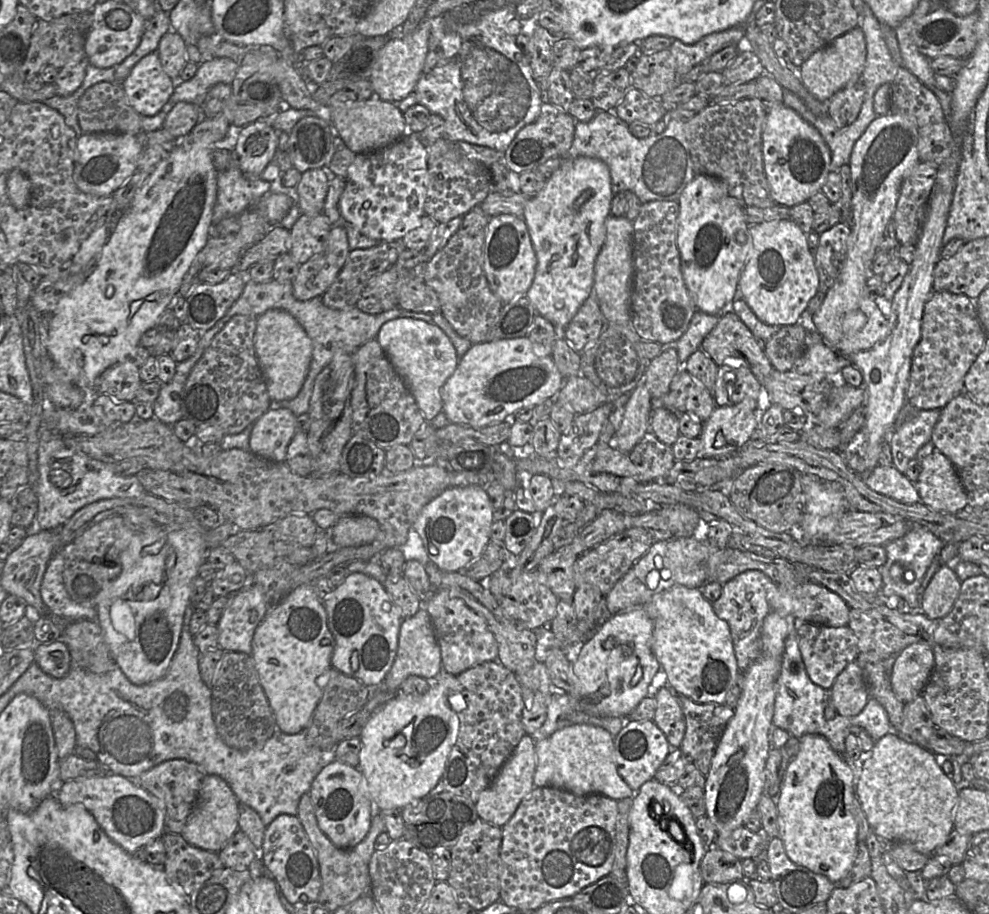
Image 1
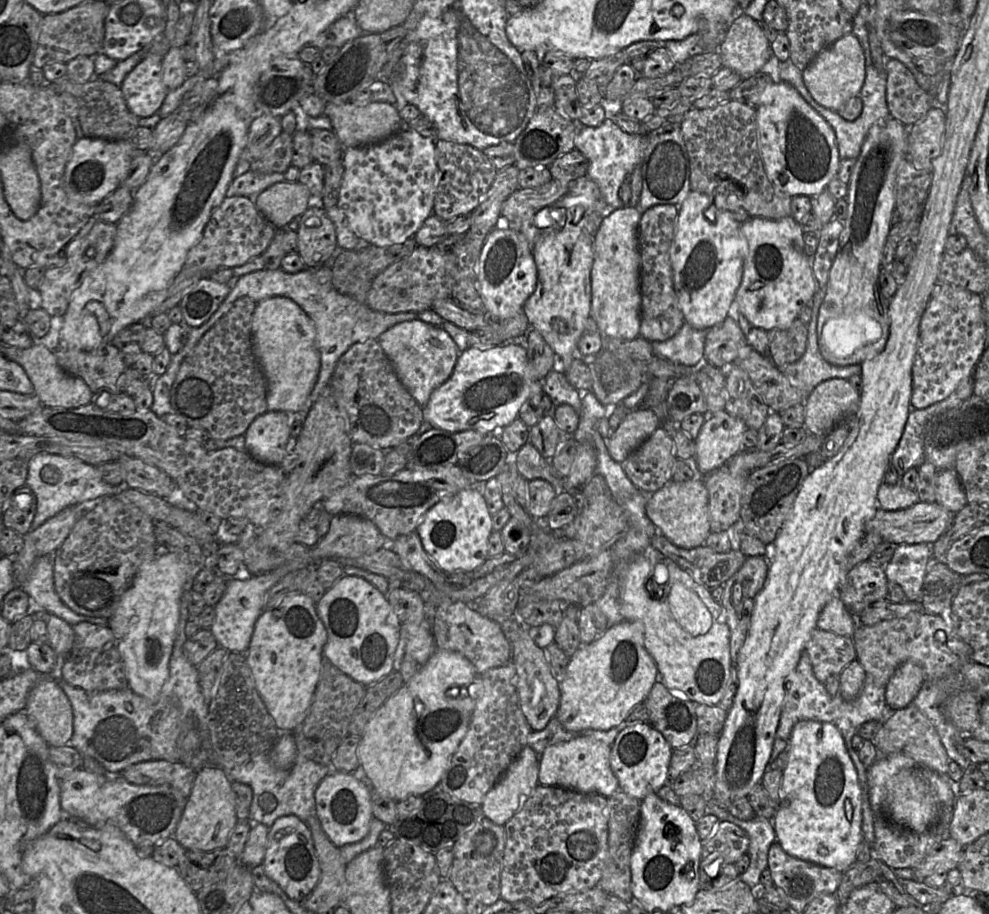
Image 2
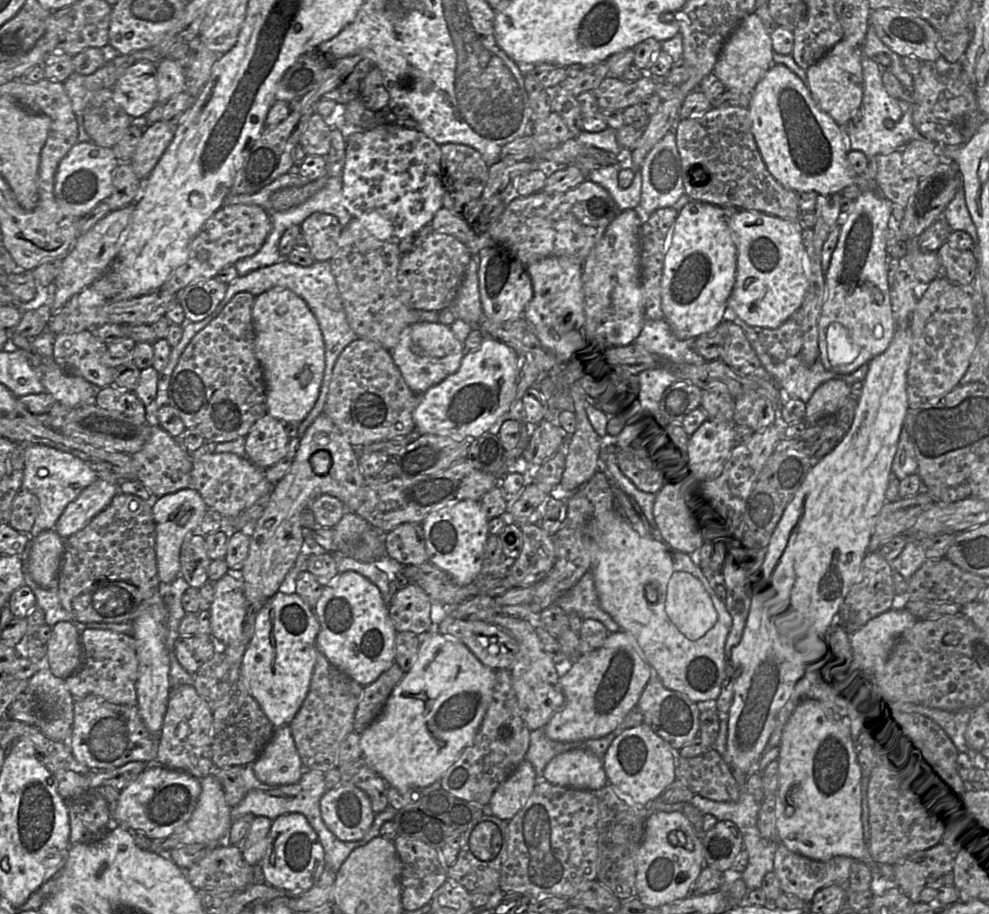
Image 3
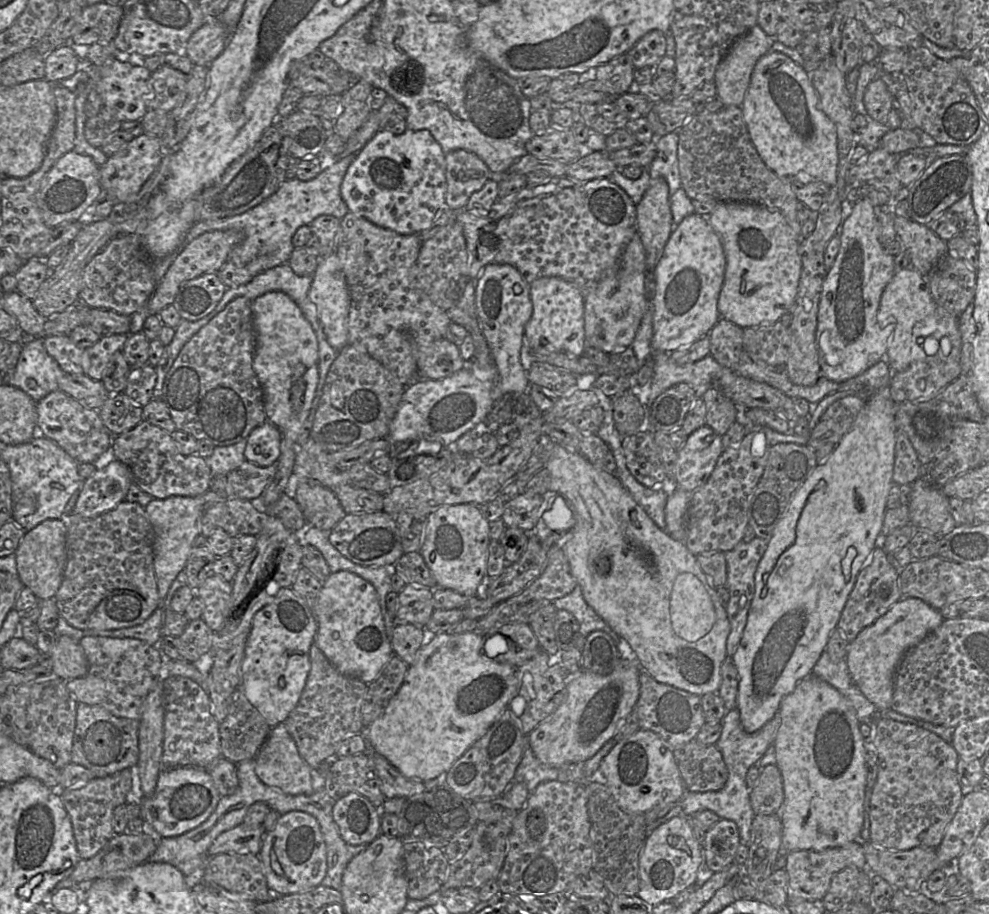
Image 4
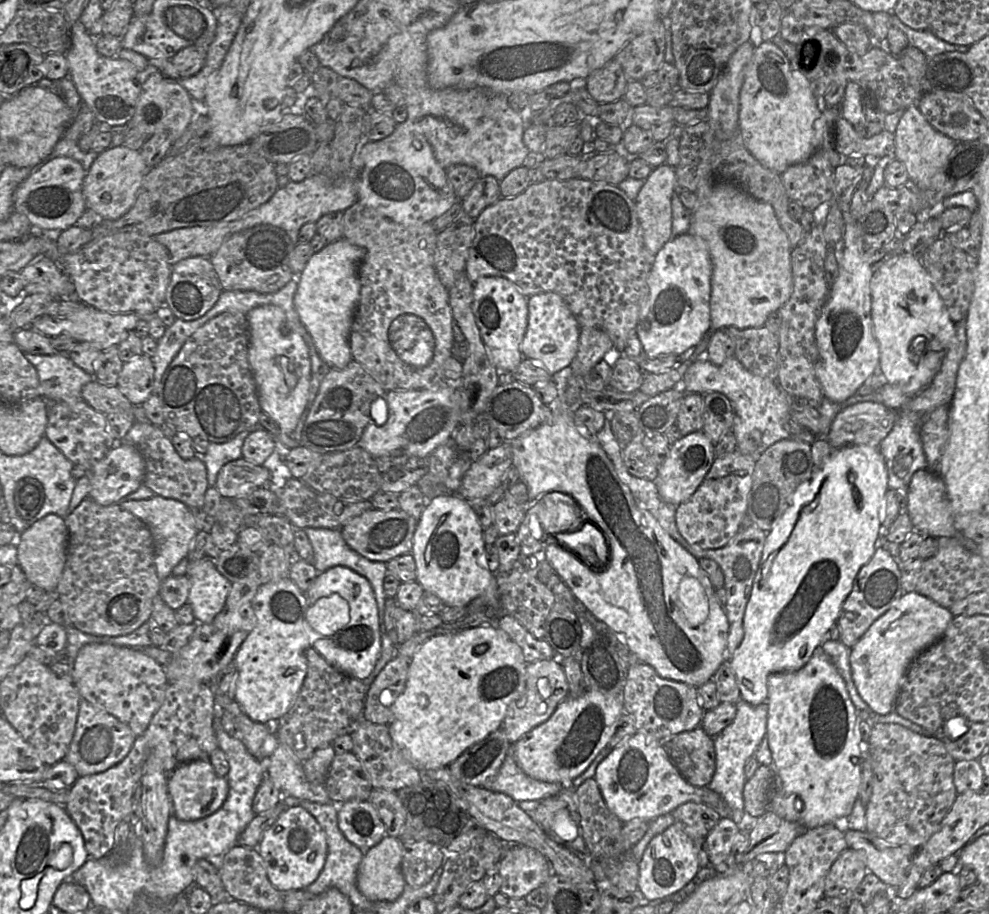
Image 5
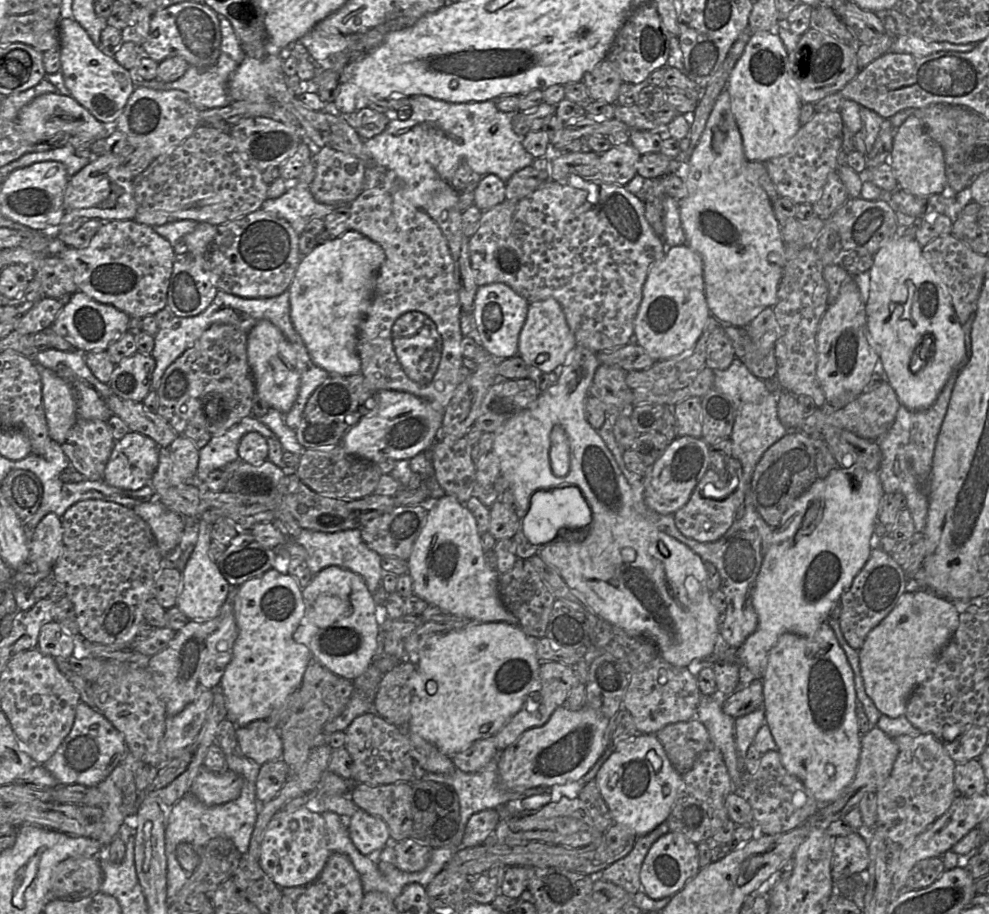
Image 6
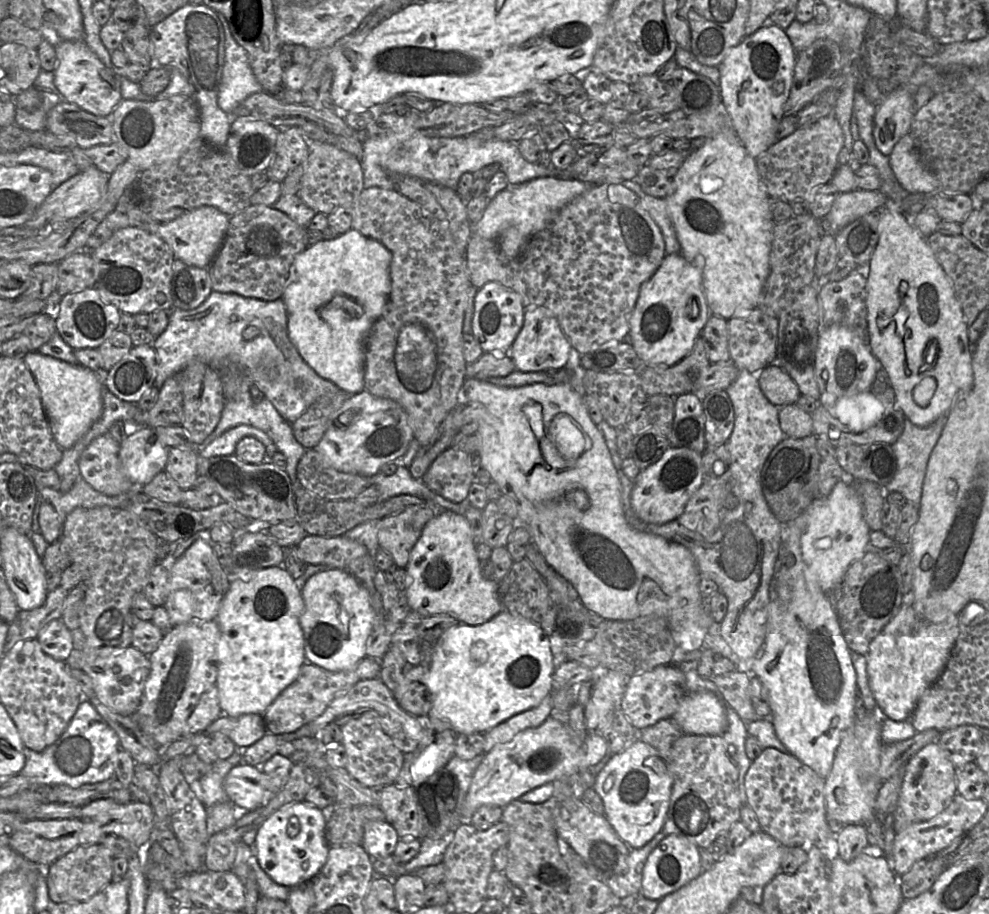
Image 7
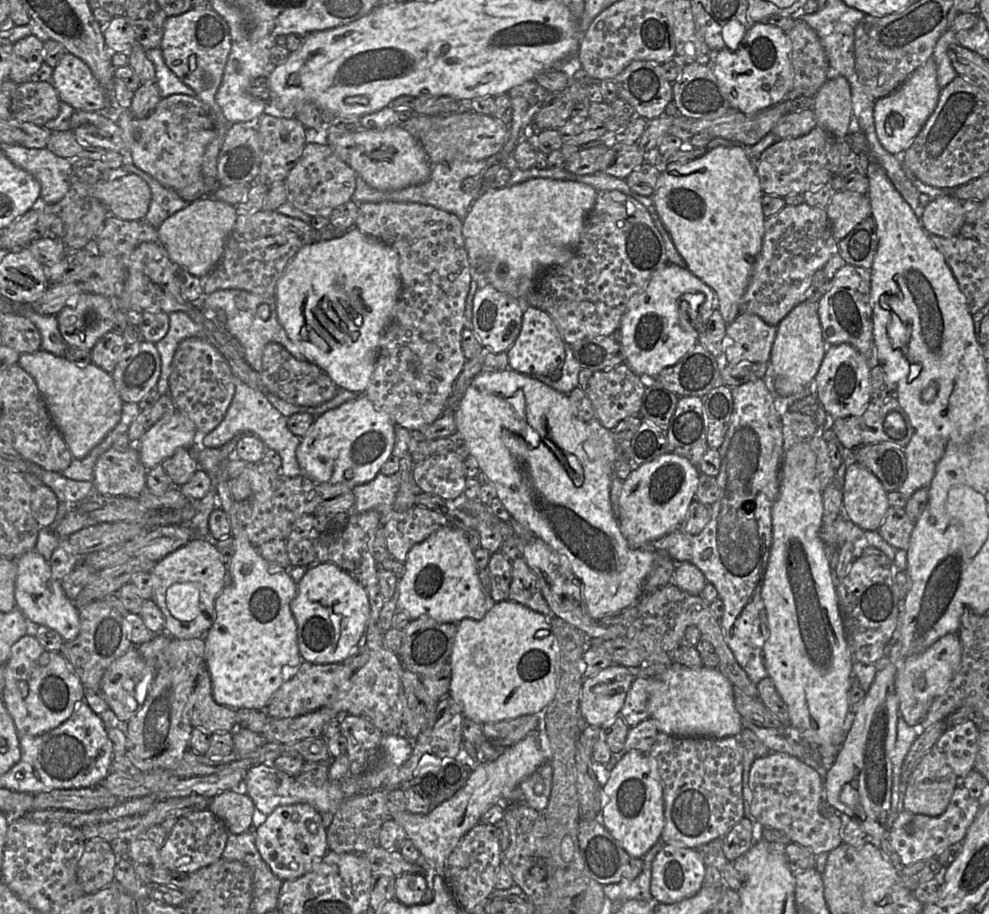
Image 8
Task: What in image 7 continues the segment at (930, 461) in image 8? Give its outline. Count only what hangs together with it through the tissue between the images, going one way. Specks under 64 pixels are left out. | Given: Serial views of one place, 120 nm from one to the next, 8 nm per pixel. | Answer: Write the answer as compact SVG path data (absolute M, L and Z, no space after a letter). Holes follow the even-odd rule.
M943 415L929 426L919 427L913 424L908 418L905 418L902 434L891 445L897 460L897 470L892 481L883 488L885 494L891 492L900 493L907 499L909 504L920 506L928 461L941 436L946 420L947 415Z

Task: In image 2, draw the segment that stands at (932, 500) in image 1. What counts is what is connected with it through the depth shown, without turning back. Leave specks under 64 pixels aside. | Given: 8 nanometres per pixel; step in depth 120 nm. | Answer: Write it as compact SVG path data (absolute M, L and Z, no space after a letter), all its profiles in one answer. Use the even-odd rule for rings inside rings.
M955 469L937 471L935 502L953 514L968 505L961 480Z

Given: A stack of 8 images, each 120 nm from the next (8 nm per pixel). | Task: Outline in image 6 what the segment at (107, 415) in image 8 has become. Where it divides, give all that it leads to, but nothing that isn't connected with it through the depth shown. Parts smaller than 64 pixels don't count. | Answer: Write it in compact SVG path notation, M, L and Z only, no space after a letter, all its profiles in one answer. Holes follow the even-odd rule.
M35 363L35 368L41 377L42 399L49 436L51 440L61 445L77 419L73 390L53 370L38 363Z

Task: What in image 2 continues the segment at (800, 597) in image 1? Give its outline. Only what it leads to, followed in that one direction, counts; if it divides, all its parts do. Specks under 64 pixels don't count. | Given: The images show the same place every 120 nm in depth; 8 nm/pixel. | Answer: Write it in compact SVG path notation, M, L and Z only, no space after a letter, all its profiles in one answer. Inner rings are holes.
M837 596L829 600L817 620L818 629L851 638L858 624L855 617Z

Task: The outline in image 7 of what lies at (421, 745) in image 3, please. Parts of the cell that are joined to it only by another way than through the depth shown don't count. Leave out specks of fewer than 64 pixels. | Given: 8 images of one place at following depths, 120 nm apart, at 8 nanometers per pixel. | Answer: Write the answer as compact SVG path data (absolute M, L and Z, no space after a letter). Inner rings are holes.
M503 609L492 619L481 625L471 626L461 623L458 626L449 628L443 634L441 643L437 646L428 671L423 676L423 683L427 686L431 695L431 708L426 718L431 729L434 729L437 732L450 729L457 734L485 733L498 724L508 720L510 717L538 706L544 697L551 691L553 672L554 664L549 636L532 621L519 615L514 615L506 609Z

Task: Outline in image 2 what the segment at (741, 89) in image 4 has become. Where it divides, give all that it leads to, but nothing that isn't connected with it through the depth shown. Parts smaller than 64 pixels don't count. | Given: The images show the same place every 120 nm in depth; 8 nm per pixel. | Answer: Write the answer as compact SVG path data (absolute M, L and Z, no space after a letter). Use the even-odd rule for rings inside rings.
M744 12L735 14L729 23L718 52L722 66L733 70L743 80L768 69L772 56L761 24Z

